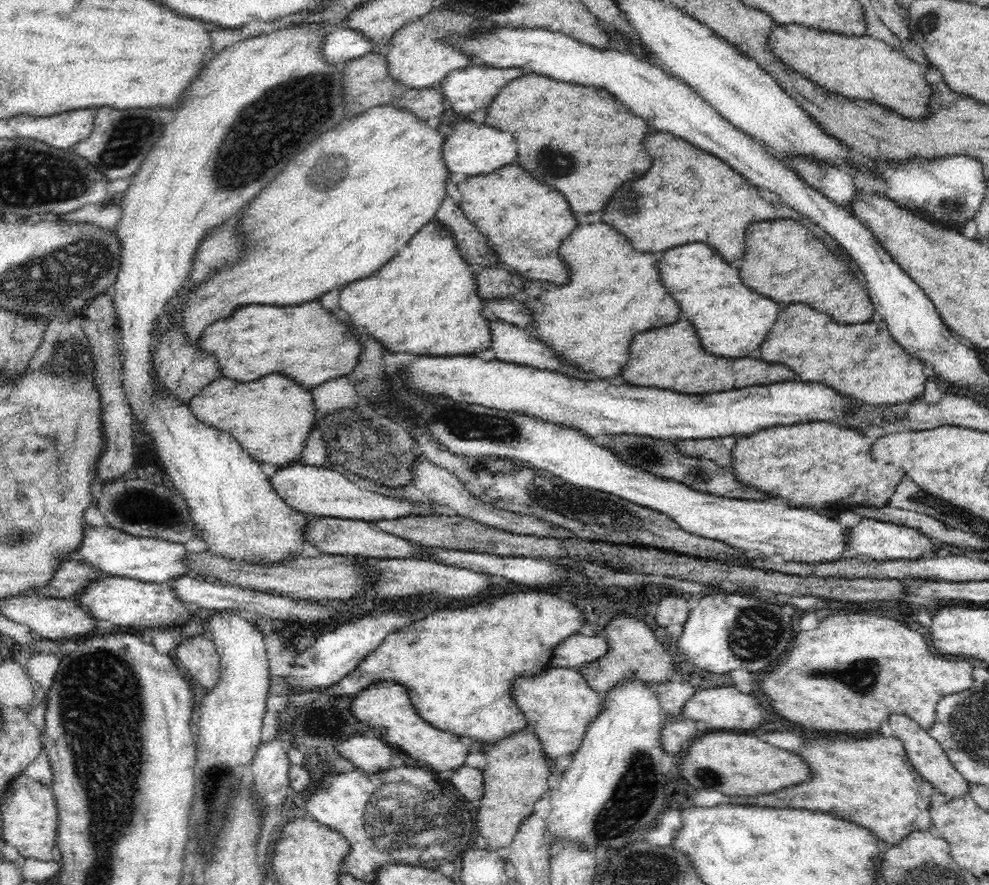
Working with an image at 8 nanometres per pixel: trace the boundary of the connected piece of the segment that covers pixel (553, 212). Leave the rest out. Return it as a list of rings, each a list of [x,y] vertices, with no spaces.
[[[502,166],[483,176],[472,176],[458,184],[464,215],[490,242],[498,254],[498,266],[528,281],[568,284],[570,272],[558,254],[560,242],[578,226],[566,198],[540,184],[518,166]]]

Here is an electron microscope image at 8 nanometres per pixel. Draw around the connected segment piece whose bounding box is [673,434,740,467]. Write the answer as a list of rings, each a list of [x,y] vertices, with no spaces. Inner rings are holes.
[[[738,434],[714,438],[696,438],[673,441],[673,445],[686,456],[700,456],[715,462],[719,467],[731,467],[734,443],[740,438]]]

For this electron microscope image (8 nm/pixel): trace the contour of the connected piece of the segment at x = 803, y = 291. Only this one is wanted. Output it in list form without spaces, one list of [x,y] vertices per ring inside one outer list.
[[[776,218],[768,222],[750,224],[750,230],[746,232],[746,254],[742,258],[740,276],[748,288],[752,288],[764,296],[770,296],[776,302],[784,302],[784,304],[806,302],[812,308],[818,308],[820,312],[826,312],[834,320],[846,322],[846,324],[872,320],[875,310],[866,289],[860,286],[854,271],[847,264],[842,264],[841,260],[822,244],[822,240],[808,230],[808,227],[795,219]]]

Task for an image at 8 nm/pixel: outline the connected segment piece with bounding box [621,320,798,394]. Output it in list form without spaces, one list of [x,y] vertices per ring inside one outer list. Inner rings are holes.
[[[680,320],[670,326],[654,328],[634,336],[634,342],[630,346],[630,360],[621,375],[630,385],[652,386],[682,394],[724,392],[744,386],[760,386],[798,378],[790,368],[782,364],[766,364],[754,358],[716,358],[714,354],[708,354],[702,348],[690,320]]]

